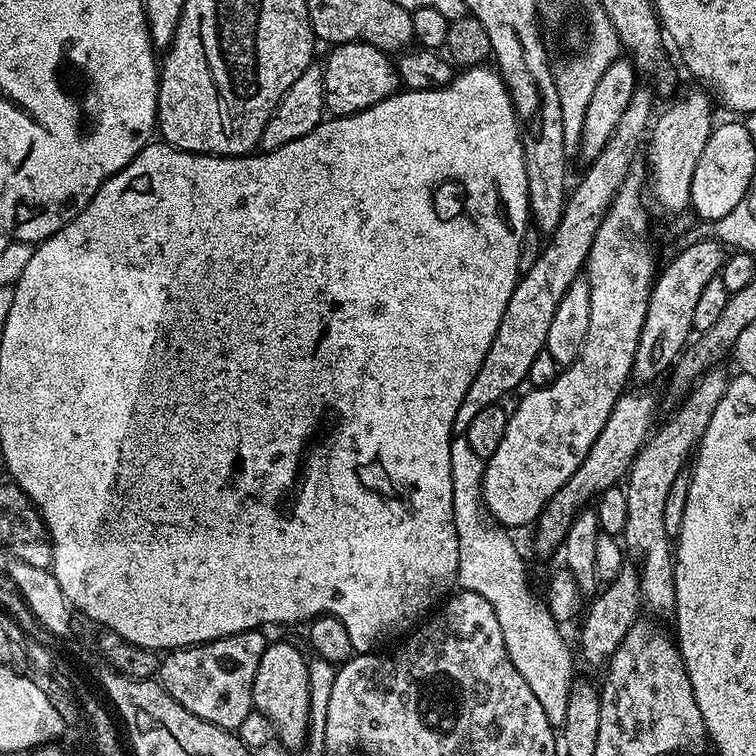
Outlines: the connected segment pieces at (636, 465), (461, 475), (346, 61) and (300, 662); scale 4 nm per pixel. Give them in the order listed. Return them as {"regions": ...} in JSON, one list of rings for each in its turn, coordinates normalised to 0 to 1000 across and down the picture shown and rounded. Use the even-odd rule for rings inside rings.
{"regions":[[[[943,484],[917,508],[910,522],[898,530],[899,541],[858,575],[852,591],[841,602],[828,631],[828,693],[823,705],[823,720],[829,734],[844,743],[847,757],[847,791],[853,811],[888,816],[894,808],[894,765],[888,755],[873,757],[886,746],[886,713],[881,706],[877,680],[881,676],[881,659],[892,632],[906,623],[918,594],[934,574],[939,553],[960,521],[966,501],[952,484]],[[911,602],[911,603],[910,603]],[[910,608],[910,610],[909,610]],[[905,612],[906,619],[905,619]]],[[[604,575],[597,587],[595,624],[597,624],[597,672],[599,710],[606,717],[606,754],[603,772],[610,782],[635,786],[653,806],[659,828],[663,829],[664,847],[675,876],[685,886],[685,892],[694,898],[696,905],[706,917],[706,923],[717,933],[722,943],[726,962],[733,966],[745,964],[749,952],[749,930],[757,911],[762,892],[759,876],[762,870],[757,858],[749,852],[745,836],[735,820],[728,813],[724,803],[709,796],[698,772],[696,746],[679,714],[676,705],[663,694],[653,692],[646,683],[639,667],[636,643],[640,636],[642,610],[623,595],[620,582],[615,575]]],[[[472,56],[443,60],[435,69],[439,70],[426,79],[426,99],[429,103],[429,142],[440,155],[480,151],[485,143],[496,143],[508,132],[515,131],[530,115],[520,75],[503,63]]],[[[360,852],[351,856],[341,876],[341,892],[333,909],[333,930],[337,940],[347,943],[368,966],[368,979],[390,992],[401,988],[407,975],[410,955],[410,897],[407,877],[401,865],[386,852]]]]}

